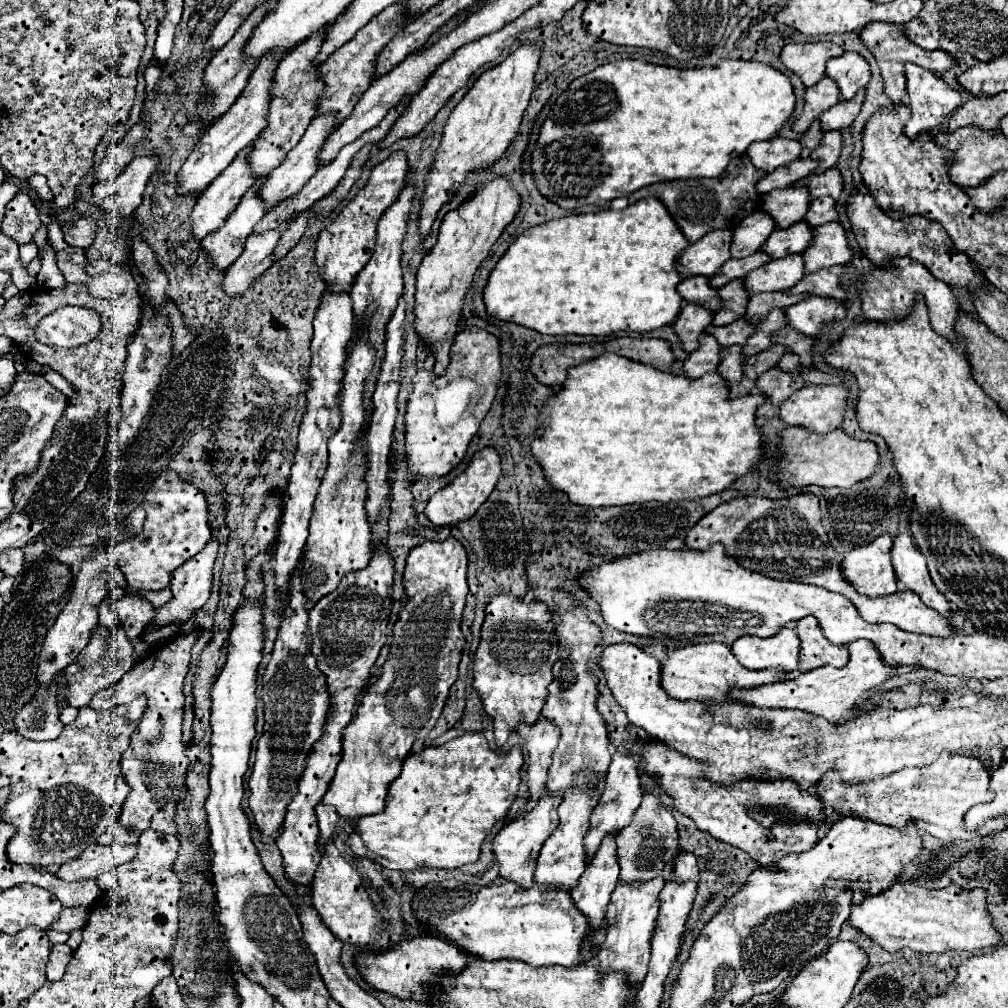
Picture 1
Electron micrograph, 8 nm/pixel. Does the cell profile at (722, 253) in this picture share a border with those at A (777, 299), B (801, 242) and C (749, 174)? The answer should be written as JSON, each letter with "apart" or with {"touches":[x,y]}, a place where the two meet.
{"A":"apart","B":"apart","C":{"touches":[710,232]}}

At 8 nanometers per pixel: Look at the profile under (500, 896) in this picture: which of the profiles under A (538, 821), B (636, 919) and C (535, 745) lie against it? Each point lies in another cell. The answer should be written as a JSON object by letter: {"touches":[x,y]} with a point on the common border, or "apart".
{"A":{"touches":[517,884]},"B":{"touches":[604,936]},"C":"apart"}

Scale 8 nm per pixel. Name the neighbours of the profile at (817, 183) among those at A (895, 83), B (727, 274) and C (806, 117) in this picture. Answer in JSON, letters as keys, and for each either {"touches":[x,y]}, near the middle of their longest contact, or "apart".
{"A":"apart","B":"apart","C":"apart"}

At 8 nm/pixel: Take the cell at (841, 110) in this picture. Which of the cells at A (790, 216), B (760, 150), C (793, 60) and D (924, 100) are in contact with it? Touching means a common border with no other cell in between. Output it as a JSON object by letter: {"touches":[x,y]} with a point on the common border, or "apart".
{"A":"apart","B":"apart","C":"apart","D":"apart"}

